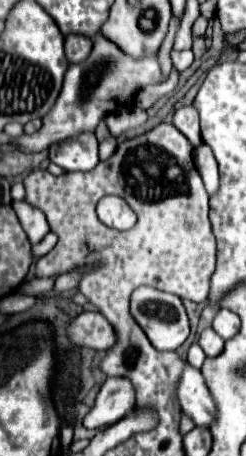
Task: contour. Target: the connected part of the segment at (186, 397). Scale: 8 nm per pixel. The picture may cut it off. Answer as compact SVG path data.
M185 364L185 370L181 374L181 382L177 388L177 398L179 398L181 410L189 414L197 426L211 426L211 422L215 420L217 408L205 384L205 378L197 368Z

